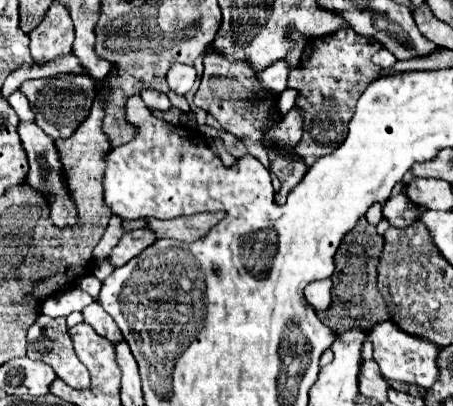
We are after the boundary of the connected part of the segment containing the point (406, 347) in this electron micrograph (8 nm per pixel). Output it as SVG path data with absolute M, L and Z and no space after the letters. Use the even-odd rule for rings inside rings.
M383 321L379 325L375 325L369 331L369 337L373 341L373 357L381 367L381 373L387 379L397 380L408 384L416 384L428 390L437 380L437 365L433 359L433 345L429 345L423 339L411 337L407 333L403 333L395 323L391 321Z

